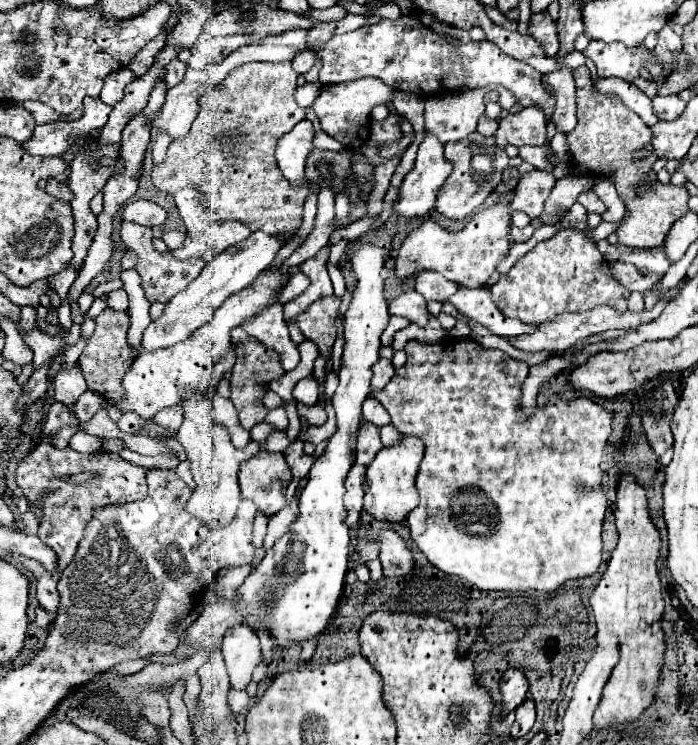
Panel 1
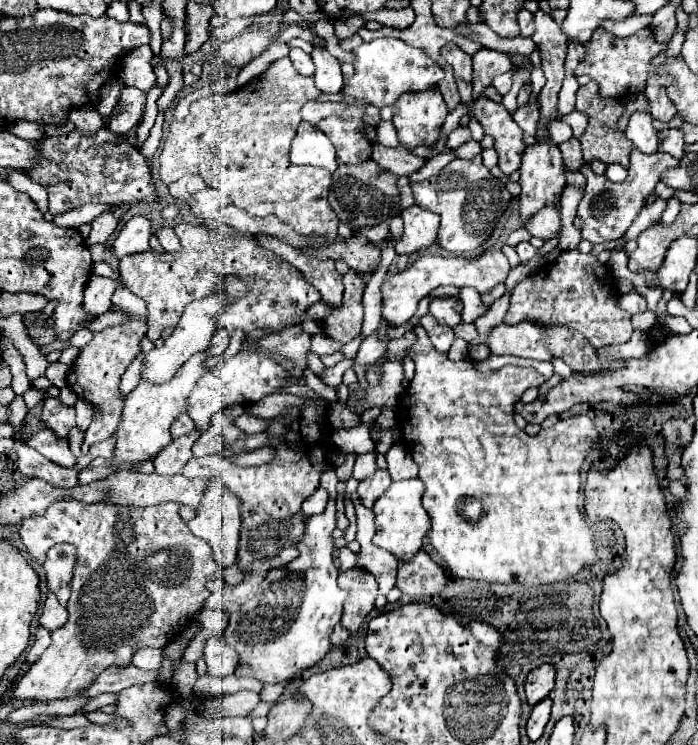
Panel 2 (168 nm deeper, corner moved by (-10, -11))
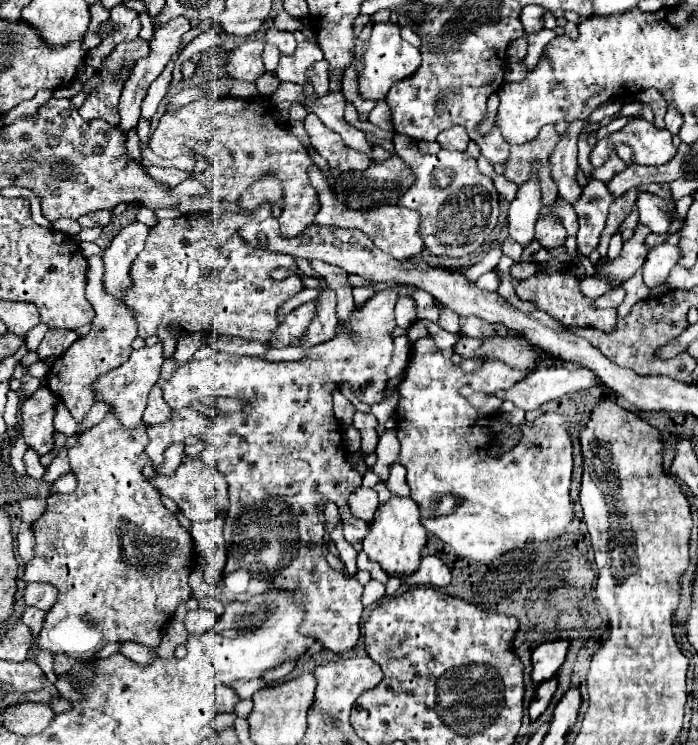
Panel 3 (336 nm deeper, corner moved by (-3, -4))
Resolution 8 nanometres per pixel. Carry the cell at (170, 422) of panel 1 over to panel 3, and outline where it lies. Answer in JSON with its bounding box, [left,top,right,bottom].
[144,386,170,424]

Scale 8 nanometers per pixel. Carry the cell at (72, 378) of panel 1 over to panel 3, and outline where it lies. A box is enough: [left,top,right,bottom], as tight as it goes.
[20,388,56,456]

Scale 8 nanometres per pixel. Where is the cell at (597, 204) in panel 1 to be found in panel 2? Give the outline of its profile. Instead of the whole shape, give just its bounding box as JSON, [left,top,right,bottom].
[577,149,681,245]

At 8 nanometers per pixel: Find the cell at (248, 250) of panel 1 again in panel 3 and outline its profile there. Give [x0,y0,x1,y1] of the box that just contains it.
[90,342,164,430]

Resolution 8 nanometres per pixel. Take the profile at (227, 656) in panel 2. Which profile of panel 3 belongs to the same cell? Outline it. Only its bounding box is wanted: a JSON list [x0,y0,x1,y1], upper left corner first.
[184,608,216,634]

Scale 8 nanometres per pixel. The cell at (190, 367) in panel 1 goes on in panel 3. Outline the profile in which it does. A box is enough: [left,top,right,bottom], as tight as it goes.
[24,414,194,660]

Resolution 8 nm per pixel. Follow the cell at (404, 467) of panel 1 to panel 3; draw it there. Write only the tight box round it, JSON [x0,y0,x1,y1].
[364,496,428,576]

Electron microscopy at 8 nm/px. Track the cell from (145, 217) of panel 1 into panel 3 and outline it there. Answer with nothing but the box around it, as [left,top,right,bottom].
[104,222,148,302]

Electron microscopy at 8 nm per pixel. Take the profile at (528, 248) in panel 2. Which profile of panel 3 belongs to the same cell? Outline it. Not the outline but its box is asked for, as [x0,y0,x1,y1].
[502,238,524,262]

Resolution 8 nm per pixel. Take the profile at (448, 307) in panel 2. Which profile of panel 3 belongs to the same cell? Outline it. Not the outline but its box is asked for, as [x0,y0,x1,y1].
[412,290,438,322]

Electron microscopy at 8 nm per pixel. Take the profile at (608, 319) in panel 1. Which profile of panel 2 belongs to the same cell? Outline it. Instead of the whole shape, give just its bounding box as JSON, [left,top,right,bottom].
[485,321,553,361]

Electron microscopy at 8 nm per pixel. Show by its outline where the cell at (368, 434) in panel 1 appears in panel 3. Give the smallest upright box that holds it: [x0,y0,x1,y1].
[348,488,380,522]

